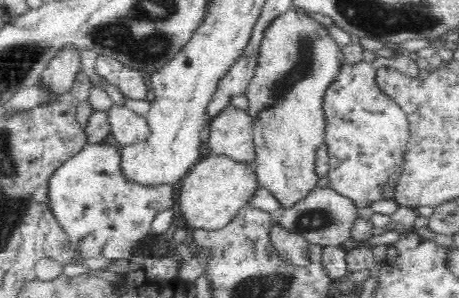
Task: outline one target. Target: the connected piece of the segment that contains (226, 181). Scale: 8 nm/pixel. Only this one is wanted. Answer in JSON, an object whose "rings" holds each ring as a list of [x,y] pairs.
{"rings":[[[210,155],[199,160],[180,179],[177,189],[177,212],[184,227],[193,230],[216,231],[225,227],[238,213],[246,207],[248,199],[252,196],[256,182],[254,171],[247,163],[237,163],[227,156]]]}

